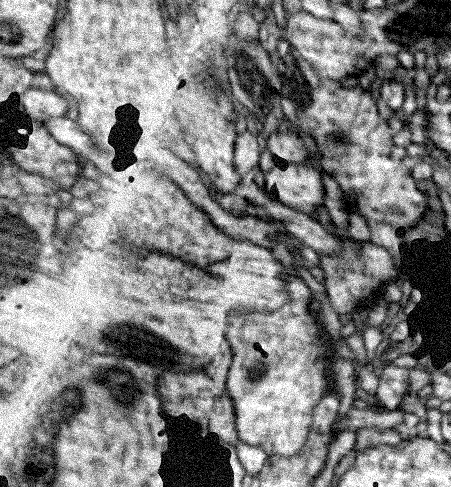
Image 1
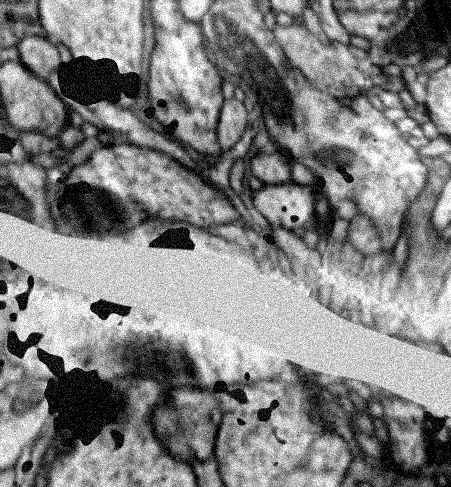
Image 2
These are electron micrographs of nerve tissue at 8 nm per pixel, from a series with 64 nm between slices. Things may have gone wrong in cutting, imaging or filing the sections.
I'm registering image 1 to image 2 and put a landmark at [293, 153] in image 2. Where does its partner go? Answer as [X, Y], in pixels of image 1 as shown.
[304, 133]

